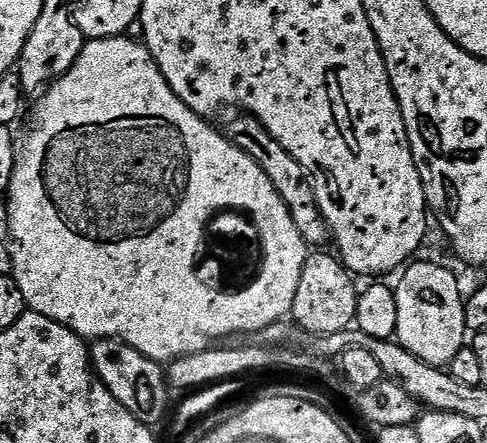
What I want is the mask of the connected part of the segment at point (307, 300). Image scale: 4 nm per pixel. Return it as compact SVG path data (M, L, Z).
M327 252L308 253L305 268L301 272L301 284L297 284L297 296L293 296L290 313L294 325L300 331L308 330L314 336L336 334L348 329L355 321L360 295L360 291L355 290L356 279L351 271L334 253L323 253Z

